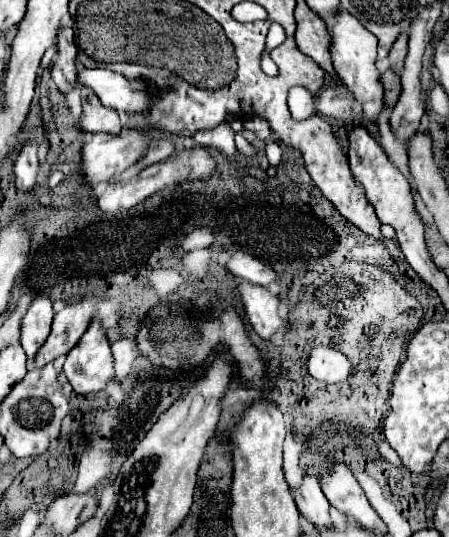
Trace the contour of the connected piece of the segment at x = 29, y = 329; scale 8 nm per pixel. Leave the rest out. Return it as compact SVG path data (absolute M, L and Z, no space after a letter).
M36 297L30 303L30 307L22 319L20 343L22 343L22 349L26 351L26 357L30 363L34 361L34 355L38 353L38 349L46 343L46 339L50 335L52 317L54 317L52 303L46 297Z

